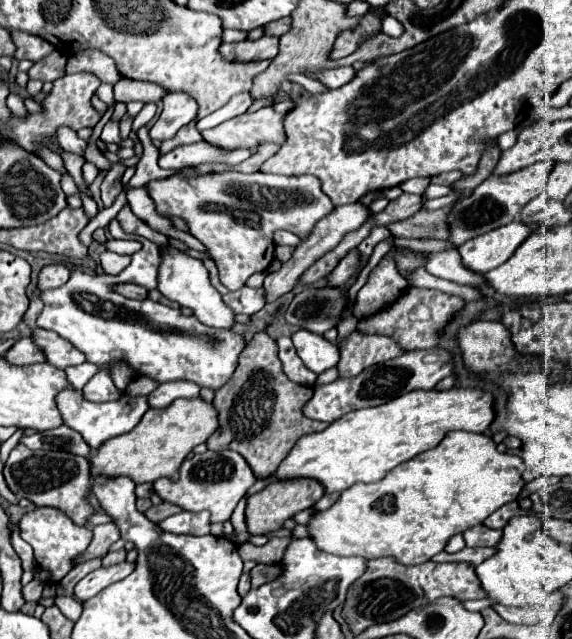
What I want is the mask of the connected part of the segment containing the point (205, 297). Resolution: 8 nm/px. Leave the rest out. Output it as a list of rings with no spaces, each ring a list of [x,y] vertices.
[[[165,246],[161,250],[161,264],[159,264],[159,274],[157,274],[157,290],[185,306],[185,308],[191,308],[193,314],[197,316],[199,322],[203,322],[205,326],[211,326],[211,328],[225,328],[225,330],[231,330],[233,324],[235,324],[235,312],[221,300],[221,294],[211,286],[209,282],[209,272],[207,268],[203,266],[201,260],[197,258],[191,258],[189,254],[173,248],[173,246]]]

